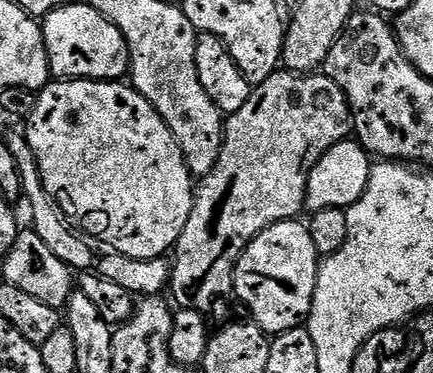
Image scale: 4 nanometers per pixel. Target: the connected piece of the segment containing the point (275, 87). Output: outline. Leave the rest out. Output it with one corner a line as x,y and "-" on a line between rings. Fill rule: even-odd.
279,69
275,71
272,77
268,77
268,81
257,84
251,90
248,102
241,109
236,109
236,113
232,113
225,120
220,157
216,157
216,165
212,165
210,172
201,176
194,192
194,204
192,205
192,213
188,217
188,225
184,225
184,233
180,233
177,244
173,248
172,256
174,255
174,259
172,258
168,291
169,294
174,294
174,299
178,302
177,306
206,313
209,312
209,307
217,299
224,298
226,294
229,296
234,290
234,270
238,264
238,258
242,256
247,245
264,229
268,229
285,219
298,219
303,214
306,205
308,177
312,173
312,169
320,161
320,157
324,157
324,153
328,153
328,149
332,149
332,145
336,145
341,139
351,138
351,135
350,103
347,101
345,93
340,89
340,85
336,85
336,81
332,81
326,75
321,73
295,73

